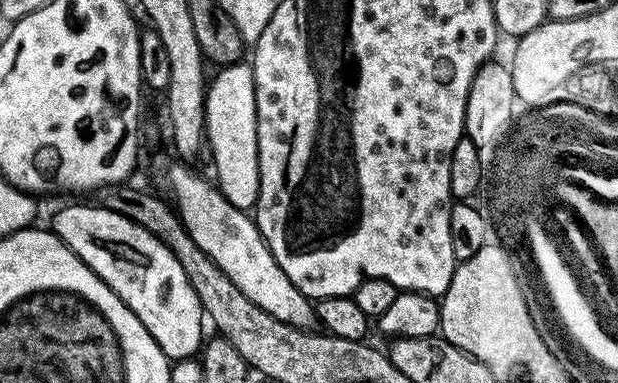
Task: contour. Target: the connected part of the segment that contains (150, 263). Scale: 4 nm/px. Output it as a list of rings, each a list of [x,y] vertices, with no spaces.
[[[65,209],[57,219],[56,235],[80,257],[139,317],[142,325],[173,365],[202,358],[206,341],[202,334],[203,309],[195,289],[183,277],[179,261],[139,225],[127,221],[116,210]]]

